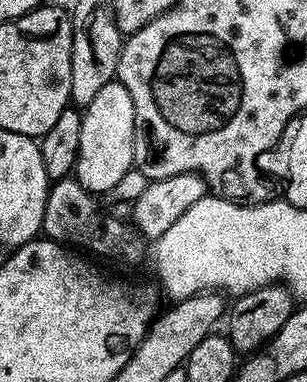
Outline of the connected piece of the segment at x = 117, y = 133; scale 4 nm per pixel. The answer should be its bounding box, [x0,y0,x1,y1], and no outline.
[74,80,134,196]

